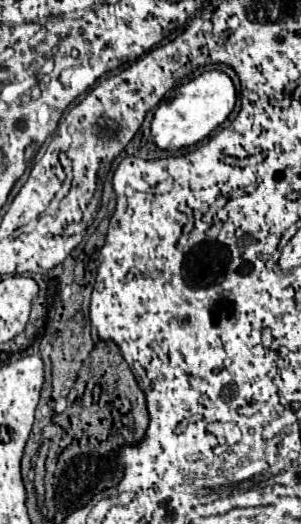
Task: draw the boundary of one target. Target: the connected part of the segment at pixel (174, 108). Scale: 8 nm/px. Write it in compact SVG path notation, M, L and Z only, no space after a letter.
M218 69L206 71L180 86L176 91L176 97L162 101L158 105L152 119L154 143L166 151L176 151L182 147L196 145L228 119L228 115L234 109L234 103L236 103L236 89L232 79Z

